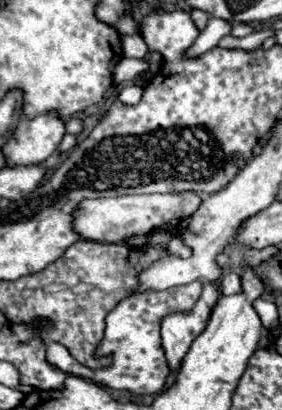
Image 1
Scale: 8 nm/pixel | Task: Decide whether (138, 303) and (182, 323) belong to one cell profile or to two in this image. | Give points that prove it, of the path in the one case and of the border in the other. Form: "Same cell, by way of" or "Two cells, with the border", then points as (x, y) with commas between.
Two cells, with the border (170, 371), (164, 359), (160, 333), (161, 322), (165, 316), (190, 312), (203, 293), (204, 283)

